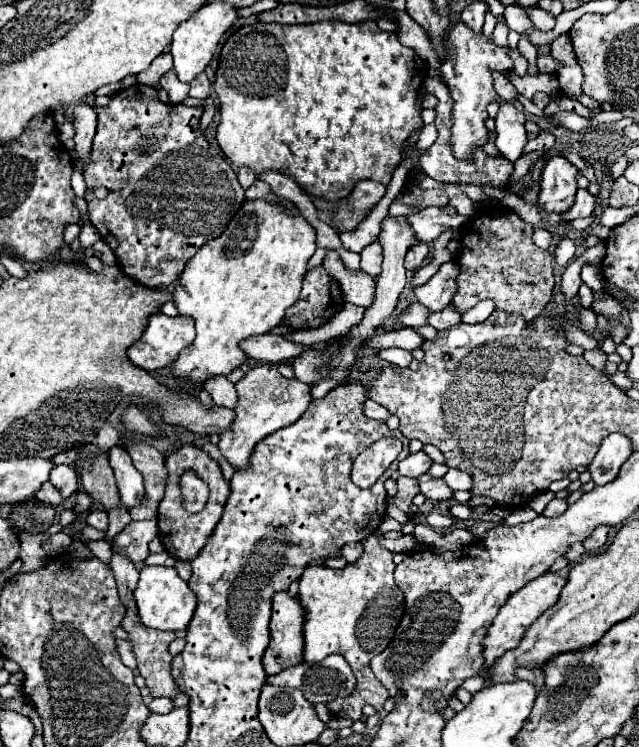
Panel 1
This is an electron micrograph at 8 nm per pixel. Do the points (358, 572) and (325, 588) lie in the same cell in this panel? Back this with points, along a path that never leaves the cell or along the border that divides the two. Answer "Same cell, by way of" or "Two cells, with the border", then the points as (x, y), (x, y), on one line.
Same cell, by way of (344, 589)

